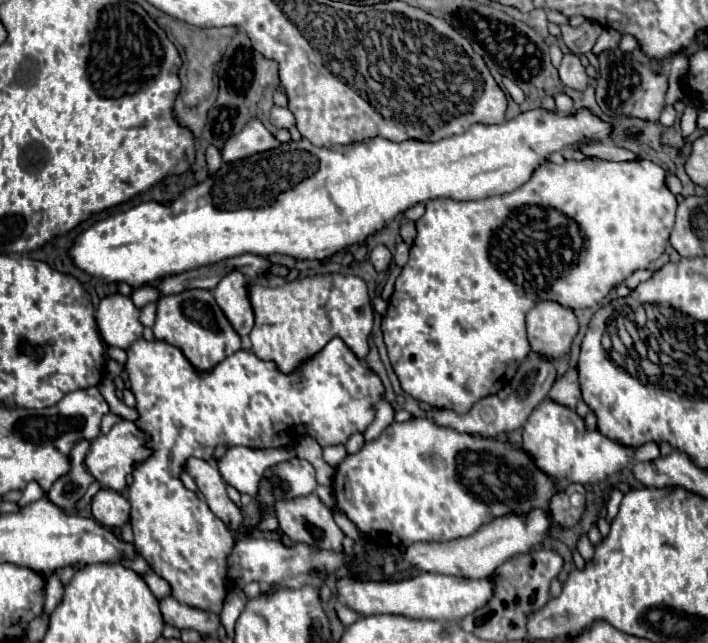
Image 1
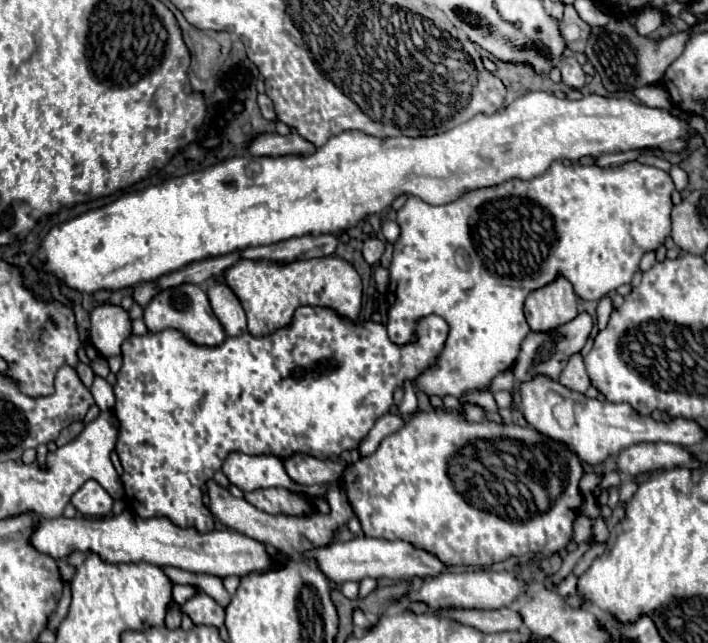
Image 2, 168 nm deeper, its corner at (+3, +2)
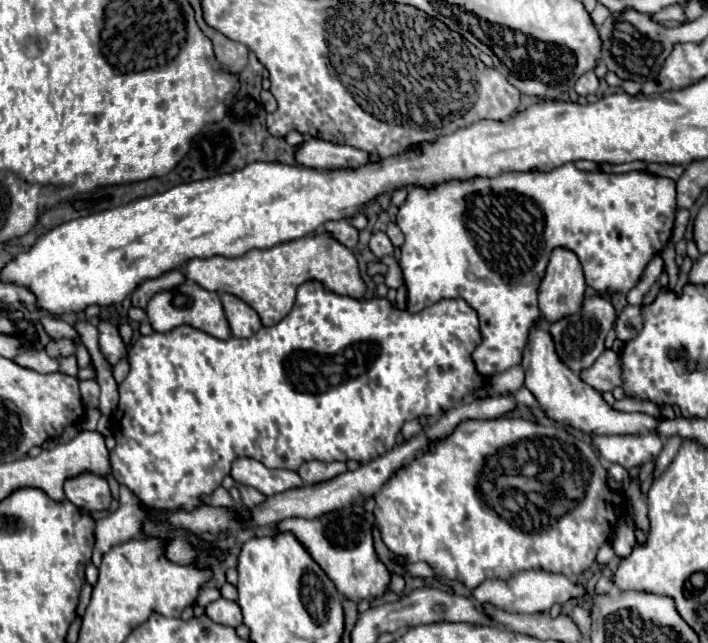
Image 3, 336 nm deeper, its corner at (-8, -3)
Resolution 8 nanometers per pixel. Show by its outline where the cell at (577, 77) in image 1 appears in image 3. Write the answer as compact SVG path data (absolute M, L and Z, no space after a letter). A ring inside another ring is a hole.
M586 72L586 74L582 74L582 76L578 78L574 90L578 92L578 96L596 94L596 90L598 90L598 78L596 78L596 74L594 74L594 72Z

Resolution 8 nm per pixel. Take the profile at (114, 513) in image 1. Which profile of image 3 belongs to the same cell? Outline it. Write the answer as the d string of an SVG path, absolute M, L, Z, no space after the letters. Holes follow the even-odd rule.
M84 472L74 478L66 478L64 494L70 502L74 502L78 508L88 510L88 512L106 510L112 500L112 494L110 494L110 488L104 476L98 476L92 472Z

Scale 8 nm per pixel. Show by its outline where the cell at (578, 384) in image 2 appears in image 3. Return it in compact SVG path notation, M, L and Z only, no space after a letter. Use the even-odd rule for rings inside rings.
M614 350L602 352L600 358L580 374L580 378L598 392L610 392L612 388L622 386L620 354L616 354Z

